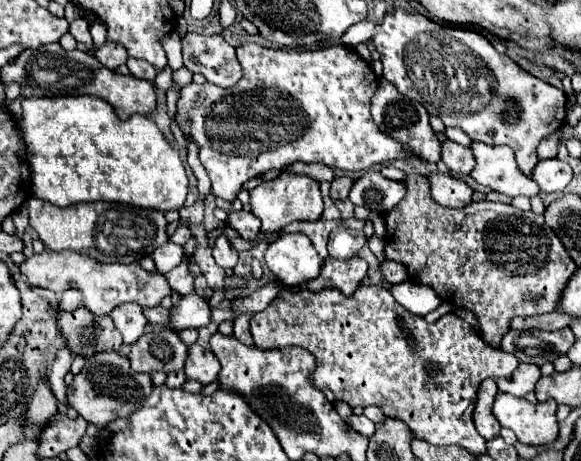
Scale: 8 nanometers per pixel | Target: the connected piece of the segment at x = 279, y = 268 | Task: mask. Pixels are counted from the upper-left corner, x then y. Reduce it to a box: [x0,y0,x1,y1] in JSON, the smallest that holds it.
[266,234,320,286]

